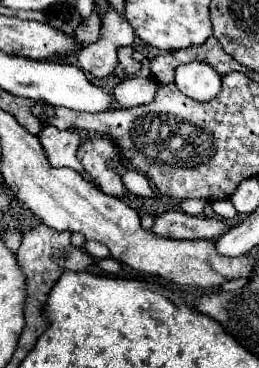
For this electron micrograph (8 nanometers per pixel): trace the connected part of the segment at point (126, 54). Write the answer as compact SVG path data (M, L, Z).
M120 47L118 49L118 67L116 67L116 75L134 75L140 71L140 61L136 61L132 57L132 47Z

